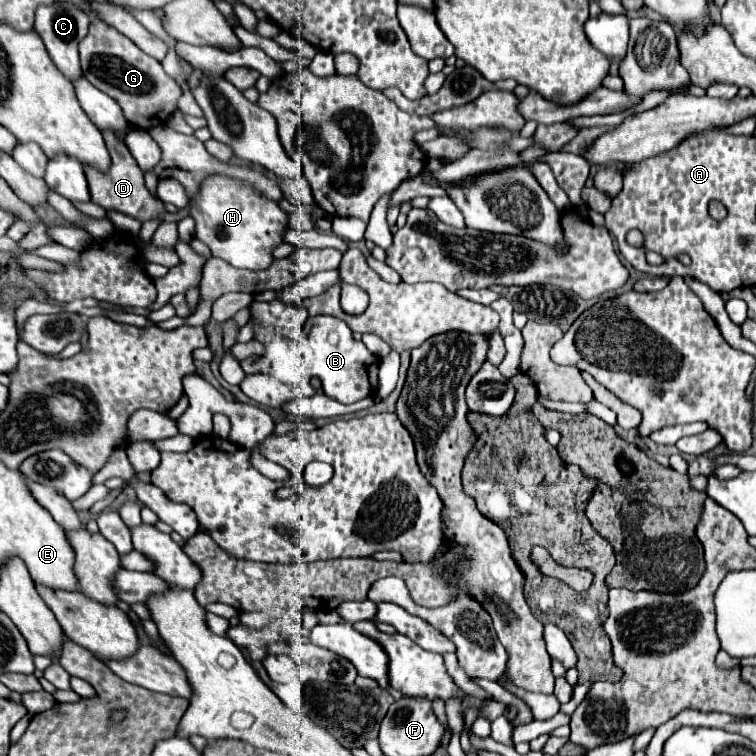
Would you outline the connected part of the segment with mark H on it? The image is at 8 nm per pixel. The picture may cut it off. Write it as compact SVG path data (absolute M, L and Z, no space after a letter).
M210 176L190 200L190 206L190 214L196 220L196 238L210 248L212 256L246 270L264 270L272 264L272 248L282 242L282 232L288 228L288 214L274 200L258 196L250 184L226 176Z

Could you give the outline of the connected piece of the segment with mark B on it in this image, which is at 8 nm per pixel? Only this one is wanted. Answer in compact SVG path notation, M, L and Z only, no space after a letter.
M332 316L314 318L308 342L290 342L278 338L266 344L266 358L270 360L268 374L290 384L302 396L314 394L312 378L320 380L326 396L342 404L358 402L366 398L370 390L378 388L378 358L370 354L362 342L352 338L346 322Z

